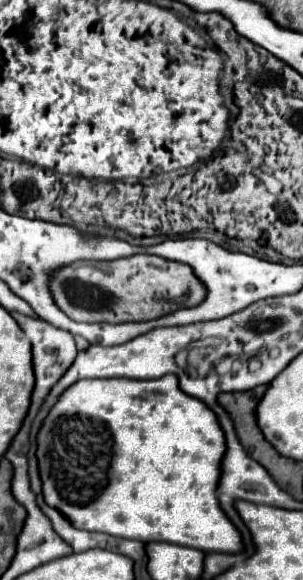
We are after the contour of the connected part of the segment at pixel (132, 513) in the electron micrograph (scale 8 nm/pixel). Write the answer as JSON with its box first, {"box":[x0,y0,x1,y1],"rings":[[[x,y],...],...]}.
{"box":[38,375,244,553],"rings":[[[164,375],[152,381],[130,381],[130,379],[84,379],[78,381],[66,391],[60,401],[54,405],[50,415],[44,419],[44,425],[38,433],[38,463],[40,463],[40,477],[42,477],[42,491],[44,499],[50,507],[56,507],[74,527],[84,531],[100,531],[114,537],[136,539],[142,543],[150,541],[164,541],[184,547],[194,547],[204,553],[240,553],[244,551],[242,535],[234,527],[234,523],[224,515],[220,501],[216,499],[216,479],[220,479],[220,459],[224,457],[224,431],[220,431],[220,423],[214,411],[200,399],[186,395],[178,387],[176,375]]]}

